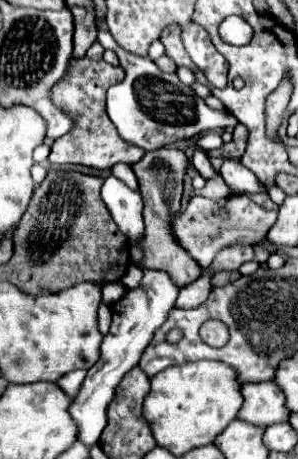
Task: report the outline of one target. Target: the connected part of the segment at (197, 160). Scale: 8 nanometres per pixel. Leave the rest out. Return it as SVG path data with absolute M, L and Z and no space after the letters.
M197 149L195 153L193 153L193 157L191 157L191 165L205 177L205 179L209 179L209 177L213 177L217 171L213 169L213 165L209 163L209 159L207 159L207 155L201 151L201 149Z

